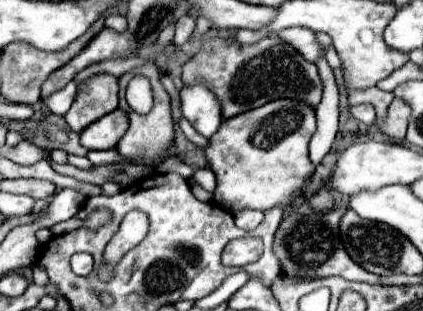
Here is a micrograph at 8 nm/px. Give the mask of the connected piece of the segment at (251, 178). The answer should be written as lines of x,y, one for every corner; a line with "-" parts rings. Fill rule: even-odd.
279,98
225,120
203,148
209,168
217,176
217,188
213,192
215,204
229,212
237,212
239,208
265,212
301,194
303,182
315,170
307,156
307,146
315,128
315,108
303,100
291,98

